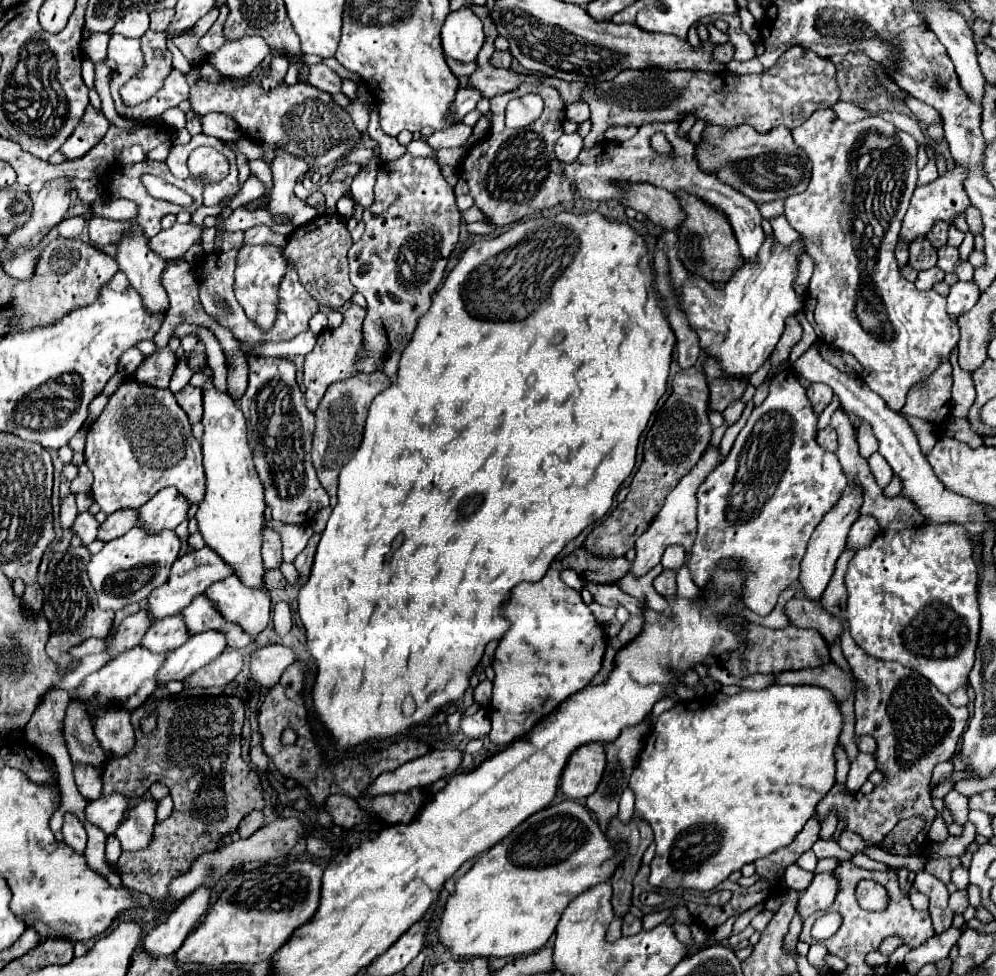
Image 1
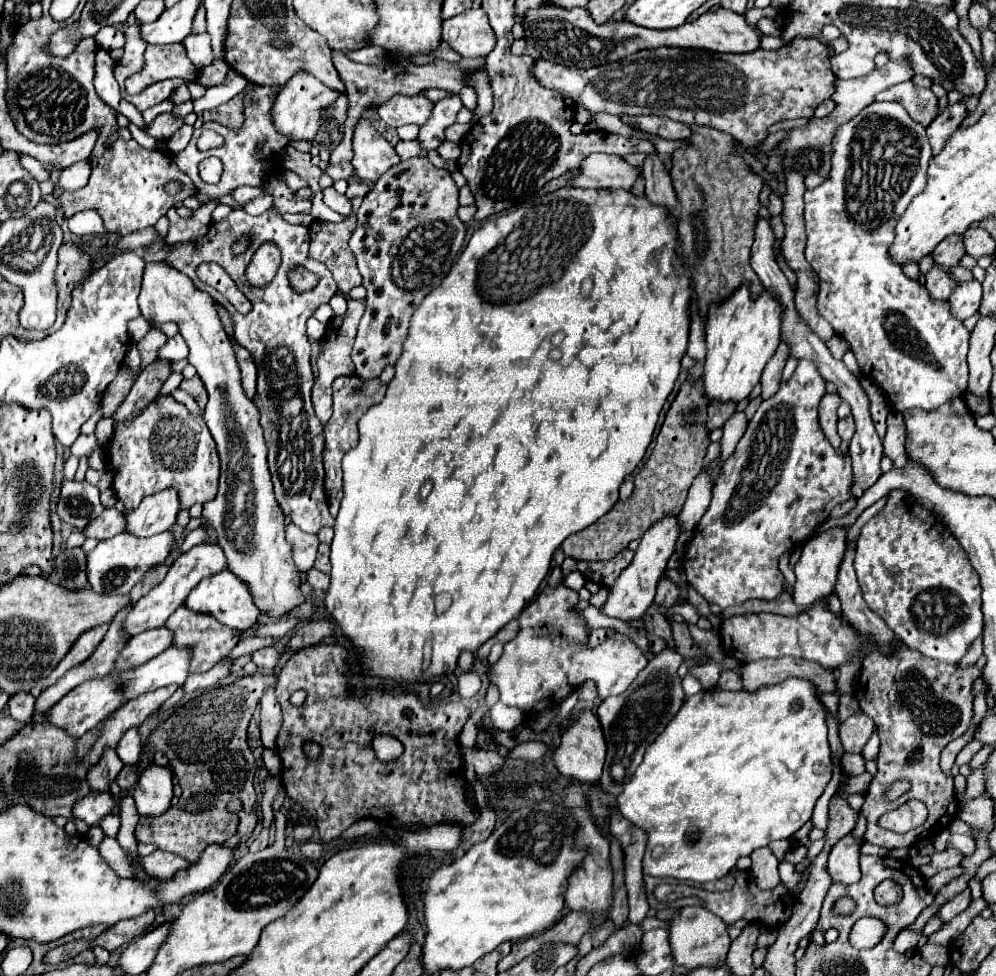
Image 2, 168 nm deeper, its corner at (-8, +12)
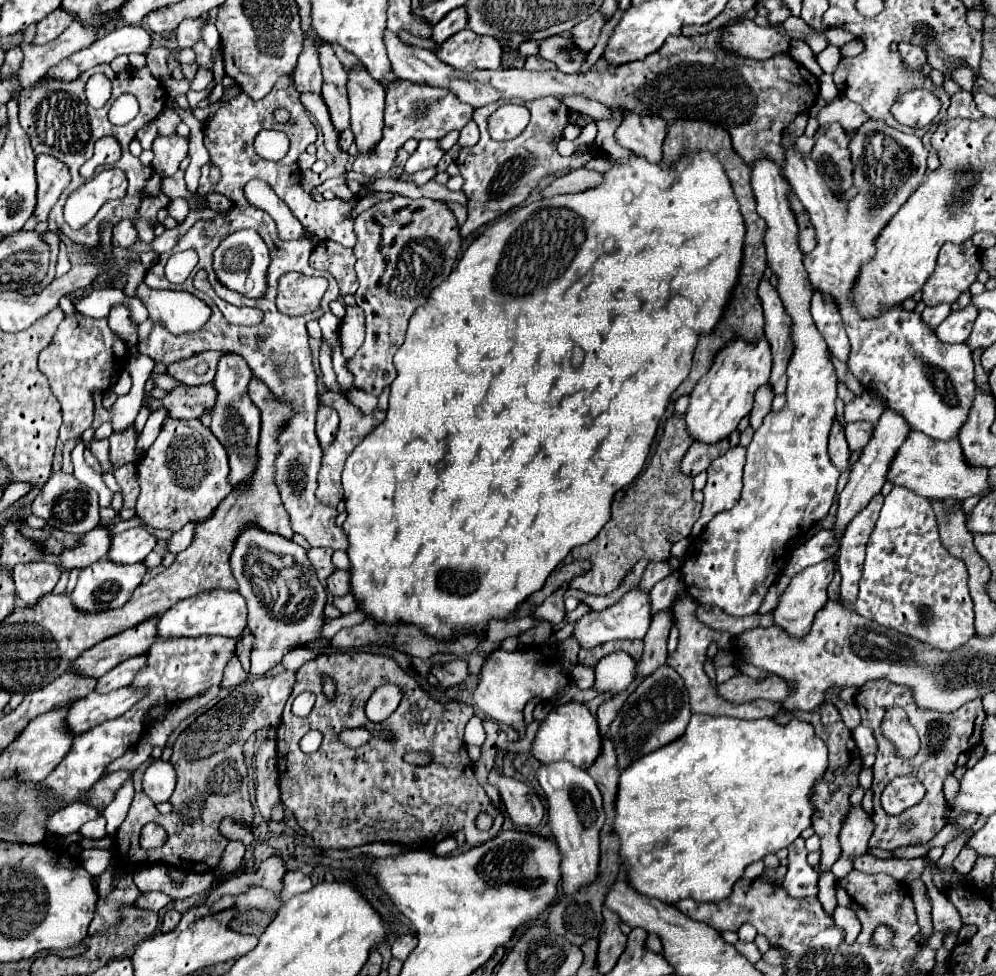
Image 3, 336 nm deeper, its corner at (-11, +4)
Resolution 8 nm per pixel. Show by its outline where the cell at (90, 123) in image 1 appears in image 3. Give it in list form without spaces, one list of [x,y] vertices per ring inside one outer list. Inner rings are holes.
[[[40,154],[36,158],[36,178],[38,178],[38,202],[32,216],[38,222],[46,222],[50,208],[56,204],[62,190],[70,184],[70,172],[66,164],[62,164],[60,160]]]

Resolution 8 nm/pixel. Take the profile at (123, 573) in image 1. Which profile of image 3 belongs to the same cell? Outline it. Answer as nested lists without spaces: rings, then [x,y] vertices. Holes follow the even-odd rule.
[[[110,560],[96,562],[96,564],[80,570],[78,584],[70,594],[72,606],[76,606],[80,612],[104,612],[104,610],[120,608],[128,602],[128,598],[132,596],[136,586],[142,582],[144,574],[146,574],[144,564],[126,564],[126,566],[122,566],[122,564],[114,564]]]

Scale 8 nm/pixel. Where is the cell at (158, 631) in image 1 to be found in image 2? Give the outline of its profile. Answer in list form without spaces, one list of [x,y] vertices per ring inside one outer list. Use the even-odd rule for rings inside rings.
[[[151,628],[149,632],[133,636],[123,652],[117,658],[115,668],[135,668],[139,664],[145,664],[147,660],[155,658],[163,650],[167,650],[173,644],[173,632],[169,628]]]

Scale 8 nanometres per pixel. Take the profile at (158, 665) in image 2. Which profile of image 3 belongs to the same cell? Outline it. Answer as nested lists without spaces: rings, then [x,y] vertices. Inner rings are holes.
[[[130,686],[118,688],[108,694],[92,692],[84,700],[78,700],[68,708],[66,728],[76,736],[88,732],[94,726],[124,714],[128,708],[132,708],[132,704],[140,700],[140,696],[142,694]]]

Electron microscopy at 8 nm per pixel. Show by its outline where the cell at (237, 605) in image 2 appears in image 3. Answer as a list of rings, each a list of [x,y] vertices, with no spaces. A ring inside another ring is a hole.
[[[212,590],[202,592],[192,598],[180,600],[158,620],[158,638],[178,638],[178,636],[228,636],[238,638],[246,628],[246,602],[238,592]]]

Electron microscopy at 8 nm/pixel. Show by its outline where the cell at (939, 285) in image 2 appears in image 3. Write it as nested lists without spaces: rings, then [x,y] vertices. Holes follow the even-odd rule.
[[[938,304],[932,308],[924,308],[924,312],[920,314],[920,318],[924,320],[924,324],[930,324],[932,330],[936,330],[936,326],[950,314],[950,304]]]

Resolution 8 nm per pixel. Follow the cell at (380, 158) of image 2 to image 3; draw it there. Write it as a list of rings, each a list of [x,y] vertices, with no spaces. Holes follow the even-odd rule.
[[[364,68],[348,72],[348,100],[350,100],[350,128],[354,132],[360,152],[372,150],[382,136],[384,88]]]

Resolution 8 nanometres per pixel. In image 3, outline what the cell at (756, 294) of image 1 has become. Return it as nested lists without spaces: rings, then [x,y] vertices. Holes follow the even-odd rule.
[[[766,338],[758,340],[756,344],[734,340],[728,346],[724,346],[716,354],[710,372],[706,372],[690,392],[686,428],[688,436],[692,436],[692,442],[716,444],[720,440],[726,440],[738,428],[738,422],[750,414],[754,404],[754,392],[768,382],[770,370],[772,352],[768,348]]]

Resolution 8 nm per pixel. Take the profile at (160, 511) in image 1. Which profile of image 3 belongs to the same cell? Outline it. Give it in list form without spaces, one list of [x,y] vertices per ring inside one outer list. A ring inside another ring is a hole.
[[[130,528],[116,536],[112,536],[112,544],[108,550],[108,560],[116,564],[136,564],[142,562],[154,548],[156,538],[144,528]]]

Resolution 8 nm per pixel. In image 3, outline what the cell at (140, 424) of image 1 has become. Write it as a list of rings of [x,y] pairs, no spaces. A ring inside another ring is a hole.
[[[166,418],[160,436],[136,468],[140,482],[136,516],[156,530],[178,532],[188,522],[204,522],[232,492],[226,448],[200,420]]]

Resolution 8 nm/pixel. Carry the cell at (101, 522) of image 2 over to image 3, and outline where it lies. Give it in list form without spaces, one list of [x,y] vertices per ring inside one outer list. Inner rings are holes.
[[[96,526],[84,538],[80,538],[76,548],[68,548],[60,554],[58,566],[68,572],[74,568],[82,570],[98,560],[104,560],[108,554],[108,546],[110,546],[110,530],[104,526]]]

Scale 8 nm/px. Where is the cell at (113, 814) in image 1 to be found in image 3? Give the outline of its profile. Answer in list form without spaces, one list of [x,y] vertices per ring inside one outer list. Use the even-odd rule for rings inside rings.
[[[70,804],[58,812],[54,812],[46,822],[46,832],[56,836],[68,836],[72,832],[78,832],[82,824],[88,820],[94,820],[98,816],[98,810],[90,804]]]

